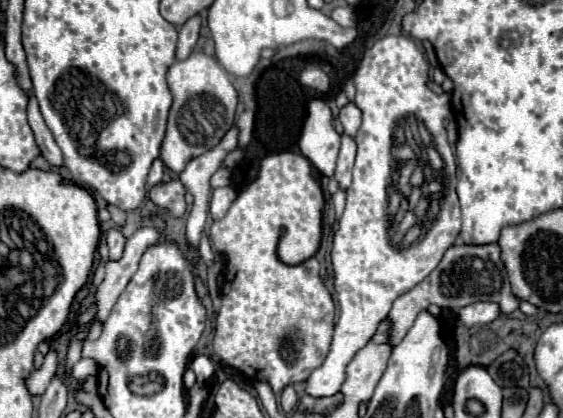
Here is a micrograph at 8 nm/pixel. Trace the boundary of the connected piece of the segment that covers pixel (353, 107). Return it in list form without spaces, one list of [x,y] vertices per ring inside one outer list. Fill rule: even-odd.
[[[350,101],[340,109],[338,119],[340,119],[346,135],[356,135],[358,127],[360,127],[360,121],[362,121],[362,111],[358,109],[358,105],[354,101]]]

